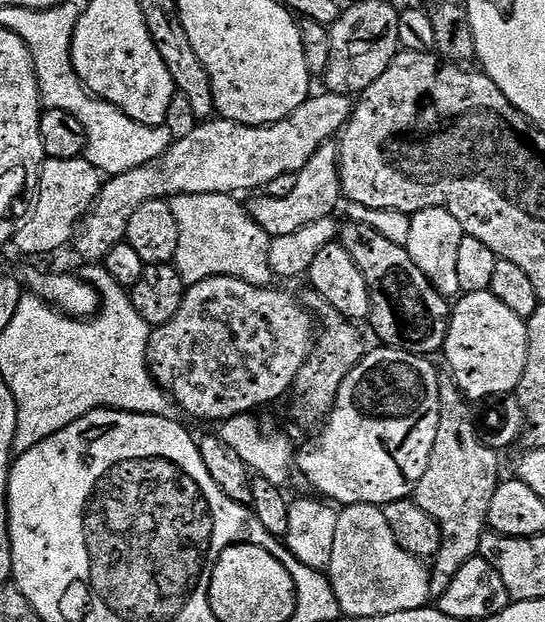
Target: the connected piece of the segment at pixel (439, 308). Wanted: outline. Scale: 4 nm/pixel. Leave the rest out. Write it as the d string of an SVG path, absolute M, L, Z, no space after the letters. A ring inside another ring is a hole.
M347 220L340 229L340 243L352 255L356 267L364 275L370 292L368 325L374 328L383 346L403 349L419 355L441 354L446 348L446 336L450 326L451 302L416 267L412 255L404 245L384 239L380 231L368 227L368 223Z

